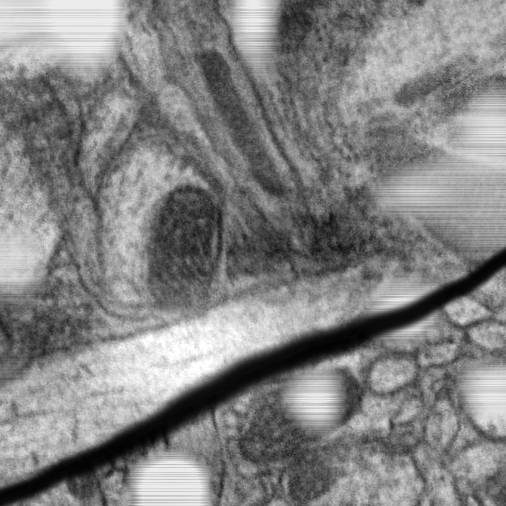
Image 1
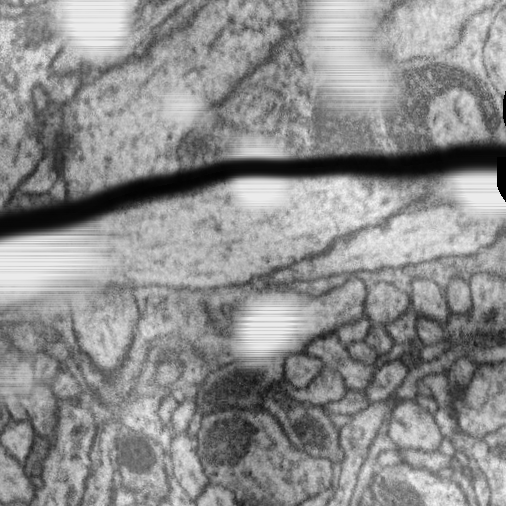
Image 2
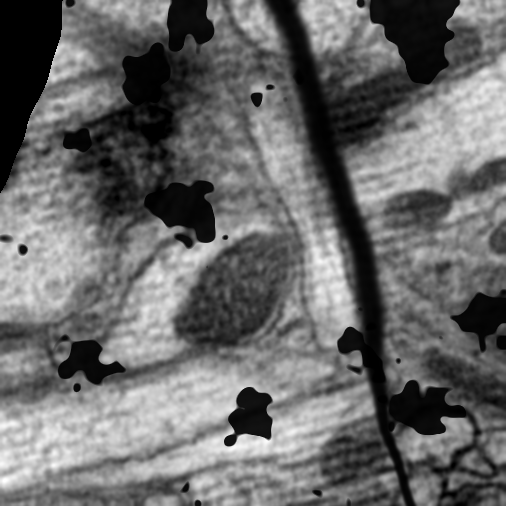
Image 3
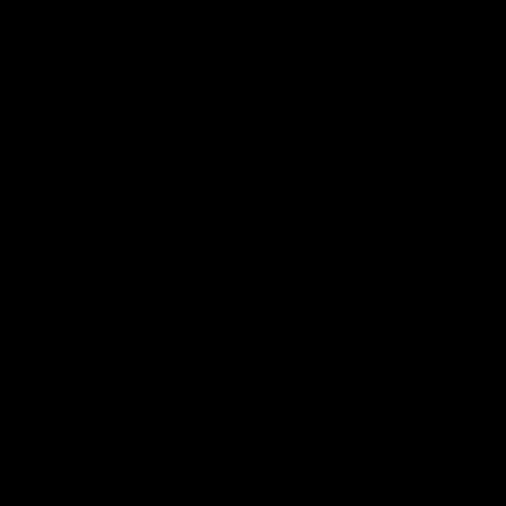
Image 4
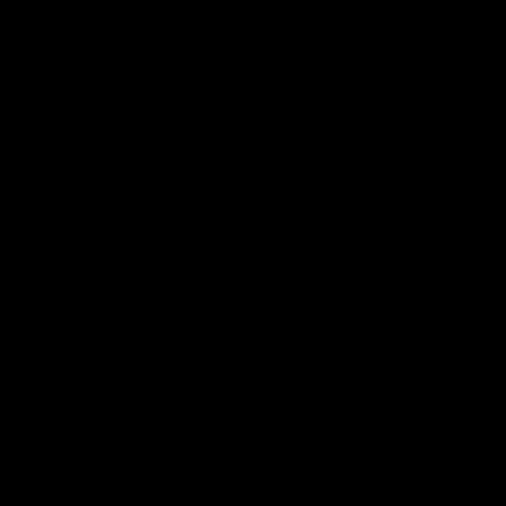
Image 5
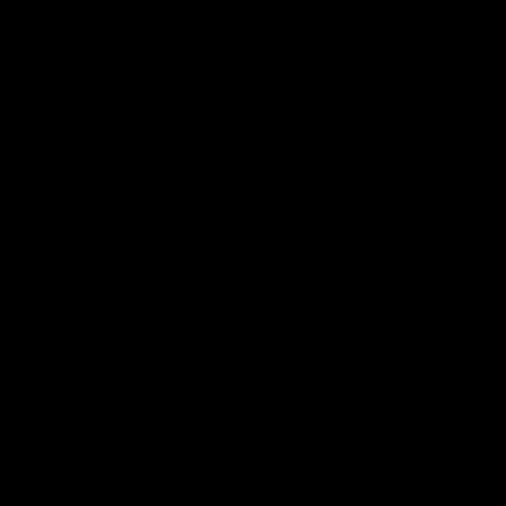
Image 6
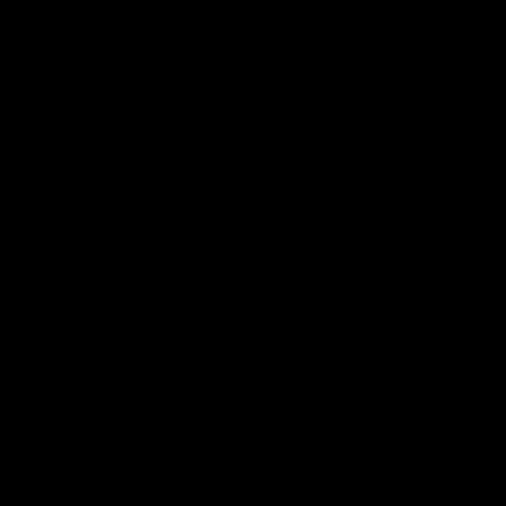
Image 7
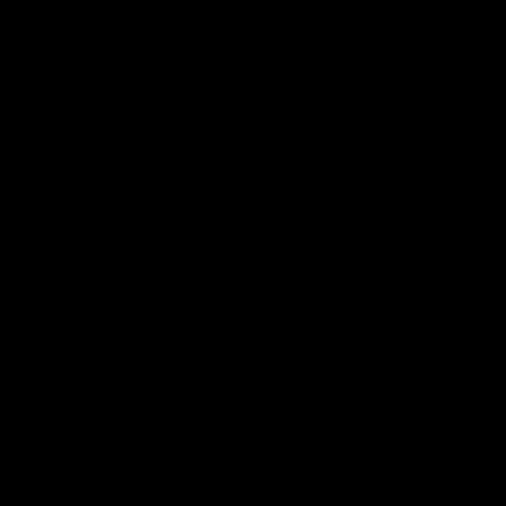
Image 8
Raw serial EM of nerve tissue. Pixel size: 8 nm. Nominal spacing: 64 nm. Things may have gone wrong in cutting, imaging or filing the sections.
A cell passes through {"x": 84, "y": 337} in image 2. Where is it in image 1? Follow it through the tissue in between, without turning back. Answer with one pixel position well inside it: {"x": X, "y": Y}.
{"x": 190, "y": 436}

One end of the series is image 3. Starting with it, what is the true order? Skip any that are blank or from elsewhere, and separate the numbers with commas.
3, 1, 2

